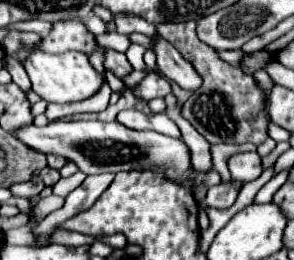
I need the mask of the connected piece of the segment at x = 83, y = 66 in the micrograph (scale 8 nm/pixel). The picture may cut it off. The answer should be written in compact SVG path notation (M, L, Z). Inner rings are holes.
M31 50L23 60L23 66L31 78L33 90L47 102L79 102L91 98L103 84L103 76L93 70L89 58L81 52L47 54L41 50Z

